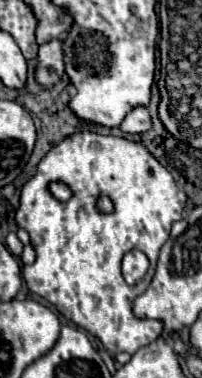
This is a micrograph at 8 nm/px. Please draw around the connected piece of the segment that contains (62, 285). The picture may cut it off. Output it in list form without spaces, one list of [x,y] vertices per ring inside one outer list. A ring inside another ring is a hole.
[[[94,132],[72,134],[64,138],[60,144],[56,144],[40,160],[36,176],[30,178],[22,188],[16,222],[20,228],[24,228],[30,234],[32,246],[36,250],[36,262],[24,266],[22,276],[34,294],[46,298],[50,304],[54,304],[60,310],[64,318],[72,320],[76,326],[100,338],[100,342],[110,354],[120,354],[120,352],[134,354],[138,348],[158,338],[160,322],[144,322],[134,318],[132,300],[150,286],[156,270],[158,252],[168,240],[172,222],[182,218],[184,206],[186,206],[186,194],[176,186],[172,174],[168,174],[168,170],[164,170],[164,166],[160,166],[160,162],[156,162],[142,144],[126,138],[102,136]],[[50,180],[66,182],[74,190],[74,196],[66,204],[52,200],[48,192]],[[98,194],[106,194],[112,198],[114,202],[112,214],[102,214],[96,210],[94,200]],[[132,248],[142,250],[150,260],[150,268],[146,276],[134,288],[128,286],[120,274],[122,256]]]

